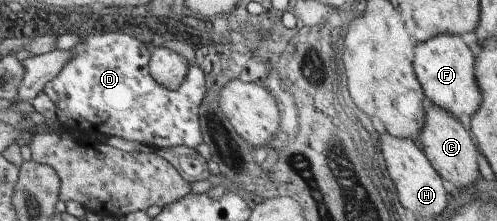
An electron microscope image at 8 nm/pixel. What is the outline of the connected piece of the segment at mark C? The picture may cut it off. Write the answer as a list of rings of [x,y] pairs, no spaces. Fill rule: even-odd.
[[[429,99],[424,100],[426,119],[419,142],[420,147],[441,178],[452,188],[469,188],[473,186],[481,173],[479,172],[479,154],[471,132],[465,130],[459,120],[448,112],[435,106]]]

